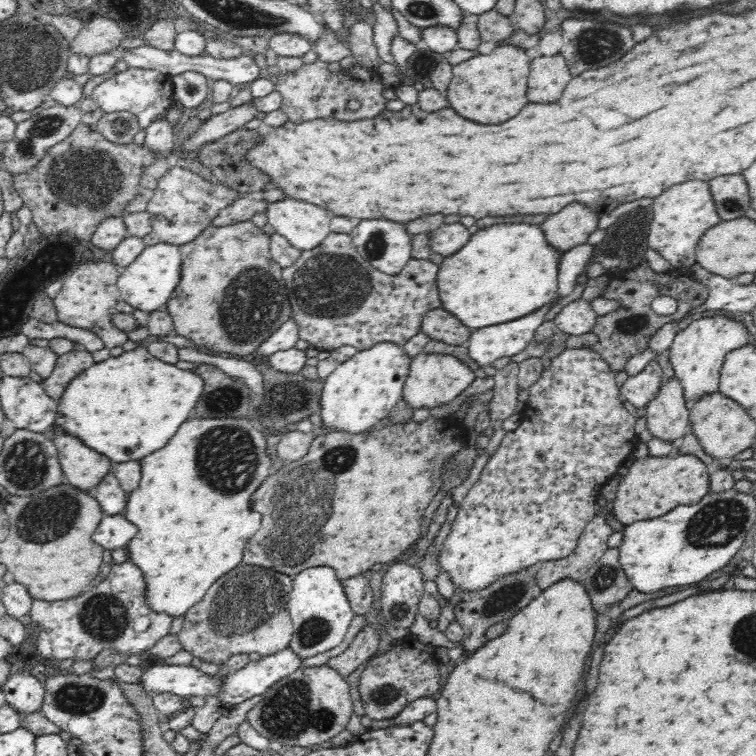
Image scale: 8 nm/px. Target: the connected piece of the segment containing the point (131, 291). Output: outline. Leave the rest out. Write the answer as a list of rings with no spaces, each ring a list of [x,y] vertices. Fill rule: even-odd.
[[[163,243],[147,246],[136,260],[122,268],[117,285],[120,289],[121,300],[142,312],[154,312],[164,309],[172,293],[176,290],[181,277],[181,254],[176,245]]]

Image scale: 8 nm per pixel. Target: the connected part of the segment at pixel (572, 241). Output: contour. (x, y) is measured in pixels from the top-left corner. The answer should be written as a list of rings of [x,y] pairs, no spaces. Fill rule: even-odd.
[[[568,204],[558,214],[548,216],[542,224],[544,236],[550,247],[564,254],[575,246],[586,243],[586,239],[598,224],[599,213],[582,206]]]

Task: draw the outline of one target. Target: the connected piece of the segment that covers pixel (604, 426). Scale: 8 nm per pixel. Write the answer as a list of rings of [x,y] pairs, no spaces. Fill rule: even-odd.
[[[581,348],[577,350],[565,349],[560,356],[552,360],[550,368],[543,370],[543,374],[529,389],[530,400],[523,409],[520,425],[514,431],[509,431],[503,437],[498,448],[489,456],[488,464],[478,481],[476,481],[459,504],[456,518],[452,521],[451,532],[443,542],[437,562],[449,576],[454,588],[466,593],[473,593],[488,588],[493,582],[502,577],[525,571],[534,565],[570,556],[576,548],[579,536],[583,533],[585,526],[594,518],[596,501],[599,498],[601,488],[618,473],[619,467],[633,454],[633,450],[639,443],[634,431],[637,419],[624,408],[624,399],[616,385],[617,374],[615,374],[602,356],[594,350]]]

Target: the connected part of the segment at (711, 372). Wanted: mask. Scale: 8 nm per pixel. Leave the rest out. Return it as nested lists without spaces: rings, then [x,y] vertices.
[[[726,312],[692,320],[687,328],[678,330],[674,343],[668,350],[668,359],[676,373],[675,379],[682,385],[686,402],[696,402],[704,396],[719,393],[721,369],[728,352],[747,346],[748,337],[745,326],[732,317],[726,317]]]

